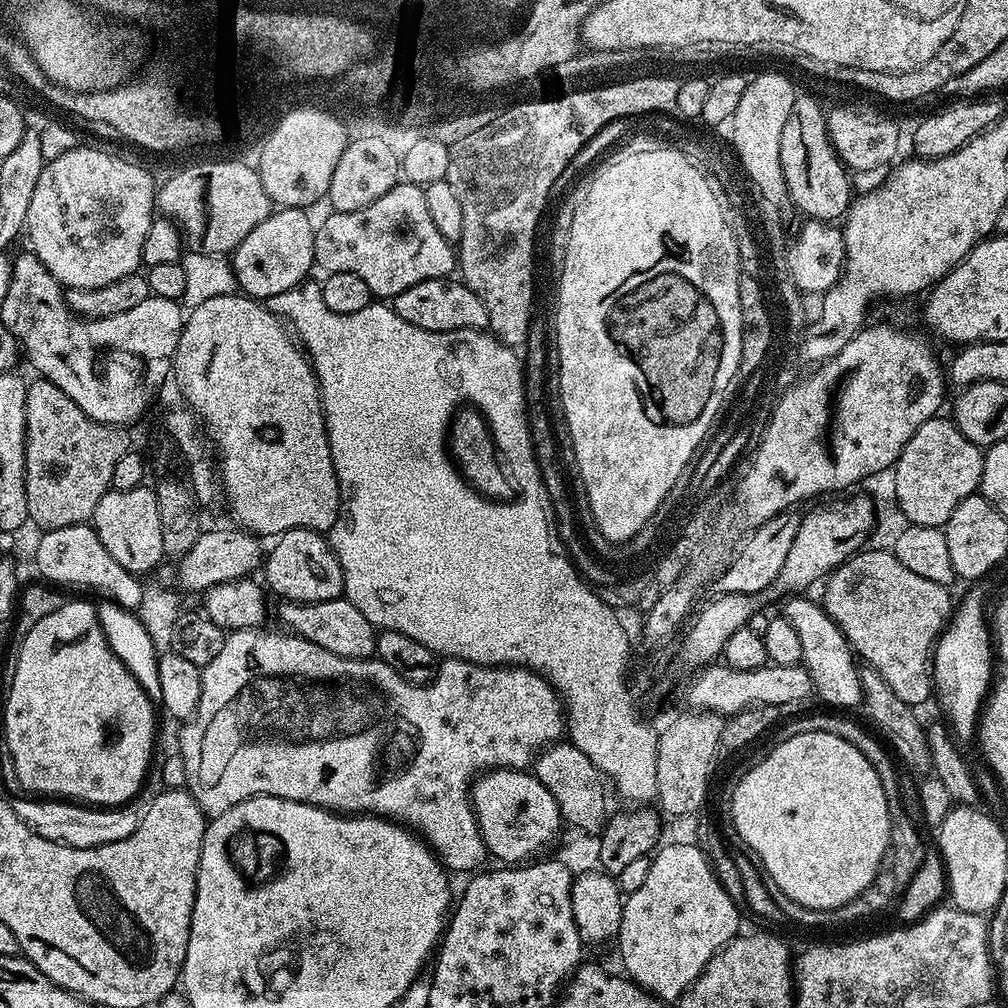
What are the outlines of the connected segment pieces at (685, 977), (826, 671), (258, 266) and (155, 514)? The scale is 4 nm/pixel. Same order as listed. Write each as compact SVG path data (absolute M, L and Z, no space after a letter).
M668 844L662 848L651 857L652 865L650 874L646 874L646 882L642 882L639 890L627 893L623 901L618 945L620 944L620 960L625 968L623 971L630 979L660 1000L675 1002L700 977L712 955L736 939L741 931L741 909L719 884L719 878L713 872L703 847L700 849L692 844Z
M792 594L787 597L788 600L782 609L784 619L790 622L790 626L794 626L794 630L798 630L798 638L802 641L802 667L810 674L812 686L815 695L821 696L825 700L827 707L832 710L852 710L855 704L859 705L864 699L864 691L862 690L862 682L860 681L861 669L856 668L858 665L857 657L854 655L852 646L842 634L842 630L834 623L828 614L823 610L819 603L816 604L812 600L807 600L807 595Z
M280 208L273 211L272 215L267 216L258 226L254 226L254 230L250 230L250 234L246 234L244 241L236 247L235 252L231 253L230 263L236 272L237 285L247 295L253 298L267 298L288 292L291 288L297 287L307 277L304 275L314 268L316 234L314 224L308 221L308 214L307 211L298 208Z
M141 486L134 490L112 488L102 494L102 502L98 502L98 510L94 510L90 523L98 538L102 538L102 546L106 546L110 555L119 564L126 566L126 570L145 574L165 559L162 530L166 527L166 520L151 487L148 489L148 486Z

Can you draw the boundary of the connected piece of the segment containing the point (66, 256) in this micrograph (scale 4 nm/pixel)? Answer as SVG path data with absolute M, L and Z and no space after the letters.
M74 147L64 154L45 163L42 174L38 174L38 187L34 189L34 198L30 202L30 214L26 225L26 237L30 243L30 251L40 259L42 266L54 274L54 278L65 289L70 288L101 288L110 286L110 282L118 282L118 278L126 278L137 271L136 267L141 267L144 258L144 247L146 246L146 234L150 234L150 226L157 215L156 190L157 181L152 181L152 176L140 164L135 164L132 160L123 160L120 156L115 156L112 152L103 152L100 148Z

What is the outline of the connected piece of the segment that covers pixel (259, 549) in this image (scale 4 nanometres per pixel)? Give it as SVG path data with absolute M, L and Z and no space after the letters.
M239 527L212 528L201 531L198 542L184 556L179 557L176 576L186 588L203 593L215 584L230 583L251 577L252 571L261 567L266 556L266 548L261 537Z

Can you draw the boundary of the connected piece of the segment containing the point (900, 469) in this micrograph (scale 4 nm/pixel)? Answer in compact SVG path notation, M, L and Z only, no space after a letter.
M933 418L926 421L920 429L906 442L902 454L896 459L896 501L900 504L900 510L905 512L909 524L918 526L934 526L935 528L947 524L950 514L954 514L954 506L962 502L966 497L973 495L979 489L982 478L982 466L984 465L984 452L951 419Z

